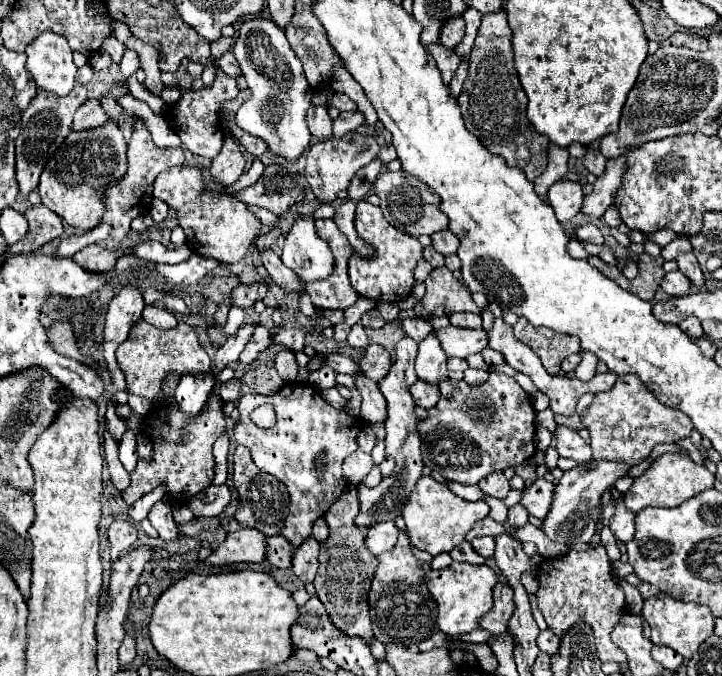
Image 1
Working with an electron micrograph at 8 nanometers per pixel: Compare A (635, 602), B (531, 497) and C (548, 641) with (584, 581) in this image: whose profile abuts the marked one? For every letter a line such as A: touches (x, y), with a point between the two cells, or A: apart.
A: touches (624, 595)
B: apart
C: touches (554, 633)

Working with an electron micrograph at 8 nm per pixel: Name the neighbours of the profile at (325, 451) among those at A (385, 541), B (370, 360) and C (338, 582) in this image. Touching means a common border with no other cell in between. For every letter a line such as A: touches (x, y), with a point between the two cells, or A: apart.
A: apart
B: apart
C: touches (336, 500)

